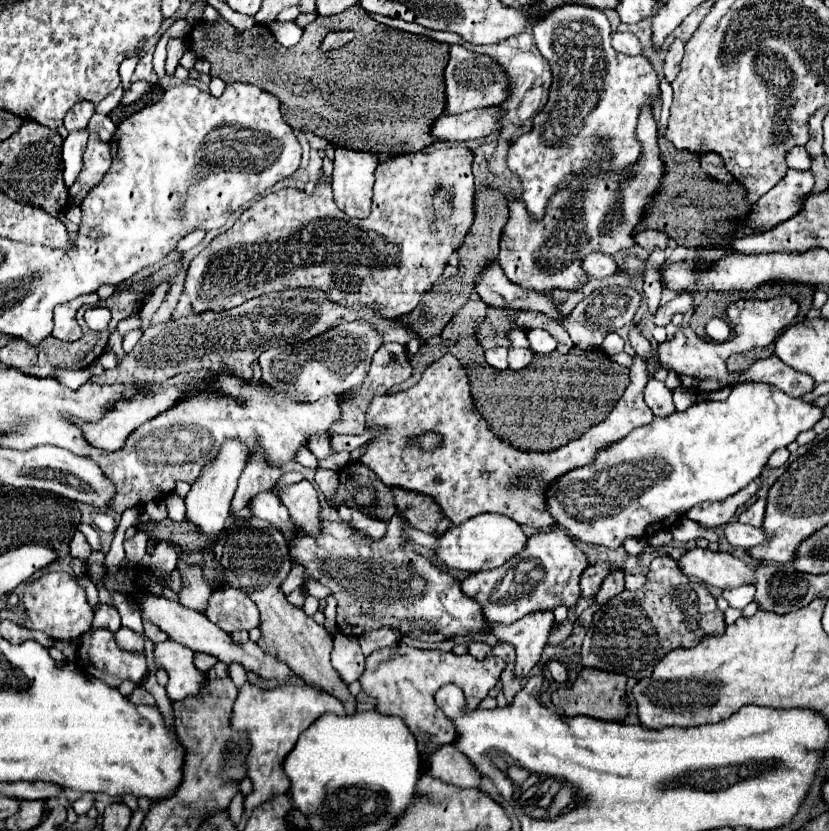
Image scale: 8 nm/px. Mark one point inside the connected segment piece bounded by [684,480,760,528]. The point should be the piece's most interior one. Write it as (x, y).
(712, 514)

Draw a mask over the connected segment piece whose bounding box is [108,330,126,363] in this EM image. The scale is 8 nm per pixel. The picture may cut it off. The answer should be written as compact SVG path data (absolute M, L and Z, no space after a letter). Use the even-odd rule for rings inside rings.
M114 330L114 332L110 332L110 342L108 342L108 346L114 350L117 362L122 362L122 360L124 360L124 356L126 356L126 352L122 350L122 338L120 338L120 334L118 334L116 330Z

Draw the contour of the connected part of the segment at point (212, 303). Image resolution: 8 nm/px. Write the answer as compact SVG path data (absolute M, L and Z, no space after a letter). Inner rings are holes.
M448 144L442 146L438 150L434 150L432 154L400 154L394 156L390 160L384 160L378 164L376 168L376 182L374 182L374 196L372 196L372 212L368 218L358 220L358 218L350 218L346 216L334 202L332 202L332 184L328 180L324 180L324 174L320 172L320 178L316 182L316 188L312 194L306 194L304 190L296 190L296 188L284 188L278 190L274 194L266 194L260 200L256 200L248 210L242 212L242 216L236 220L236 224L222 232L220 236L216 236L192 262L186 274L186 282L184 282L184 292L180 296L178 306L174 308L172 316L180 318L180 316L188 316L188 314L196 314L196 312L204 312L204 310L230 310L246 300L250 300L252 296L260 296L260 294L268 294L274 290L284 290L284 288L296 288L296 286L316 286L324 292L328 292L328 298L338 302L338 304L348 304L350 308L358 308L362 304L368 306L376 306L384 310L384 316L392 318L392 316L404 316L408 312L412 312L420 300L422 294L428 292L428 288L432 288L432 284L442 276L448 258L458 250L458 246L464 242L466 234L470 232L470 226L474 222L474 176L472 176L472 162L474 162L474 154L460 146L460 144Z

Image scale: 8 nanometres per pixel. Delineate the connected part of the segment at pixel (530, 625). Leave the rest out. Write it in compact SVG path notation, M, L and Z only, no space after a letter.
M534 612L512 626L498 626L488 622L488 632L500 640L512 642L516 646L516 676L524 678L536 666L542 656L542 648L554 628L554 612Z

